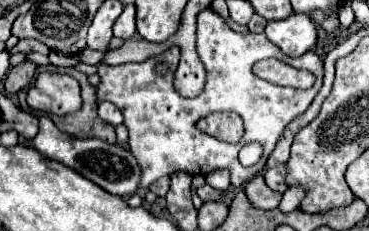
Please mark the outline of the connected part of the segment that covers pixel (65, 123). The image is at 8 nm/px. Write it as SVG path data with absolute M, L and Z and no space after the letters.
M73 69L71 73L79 85L81 85L81 97L83 97L83 105L79 111L71 113L71 115L49 115L49 119L63 131L69 133L73 137L99 137L107 143L117 143L115 141L115 127L105 123L103 119L99 119L97 115L97 95L95 95L95 87L89 83L87 75Z

